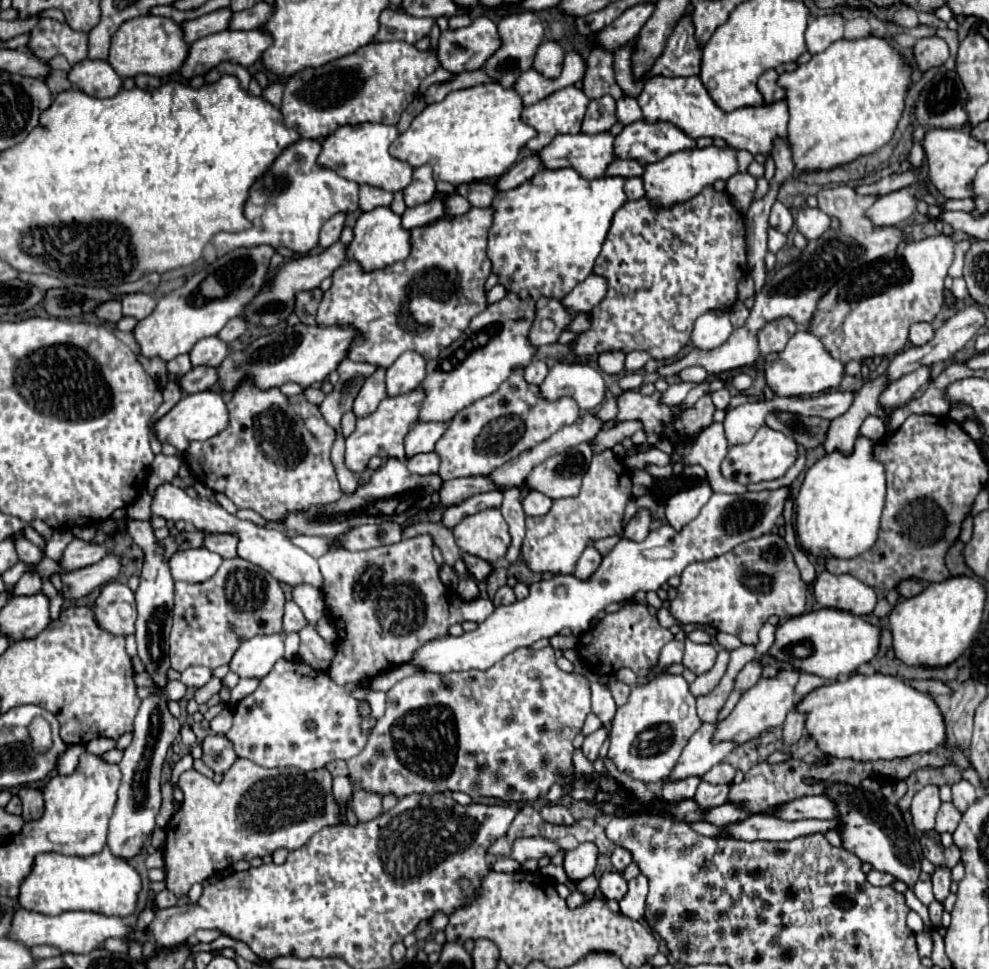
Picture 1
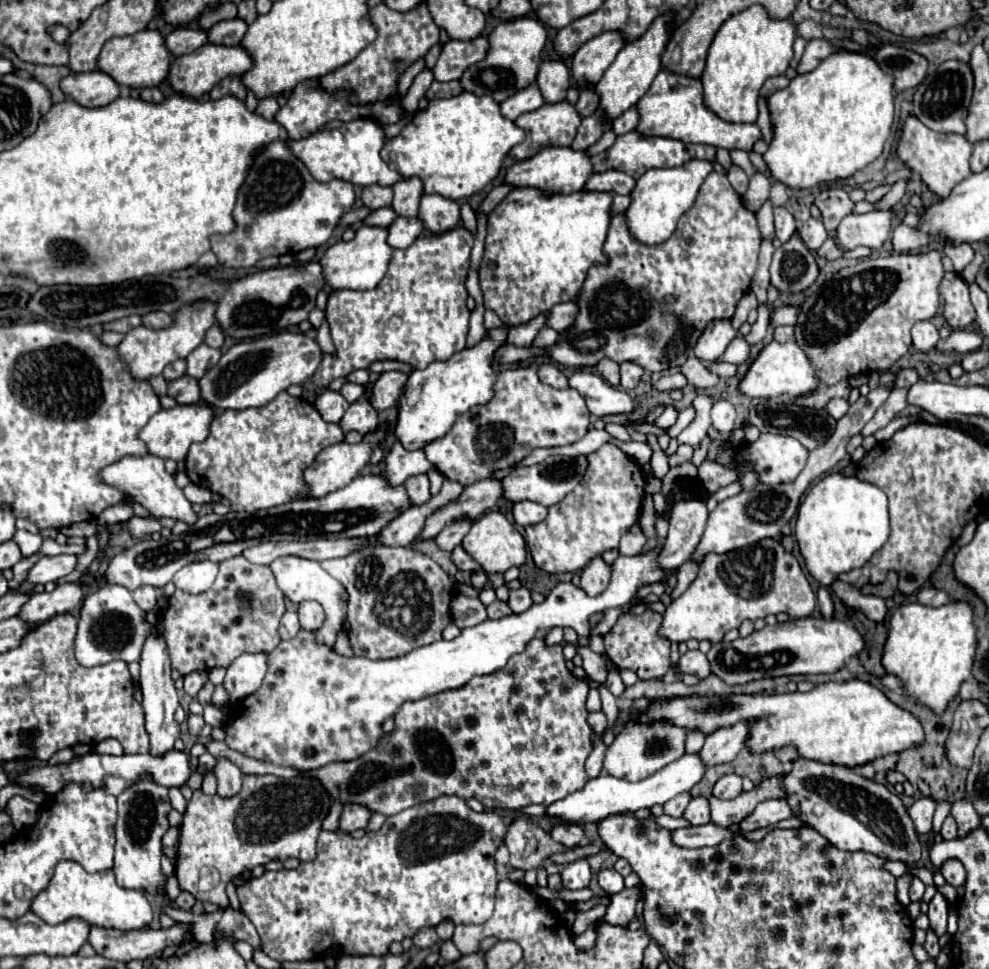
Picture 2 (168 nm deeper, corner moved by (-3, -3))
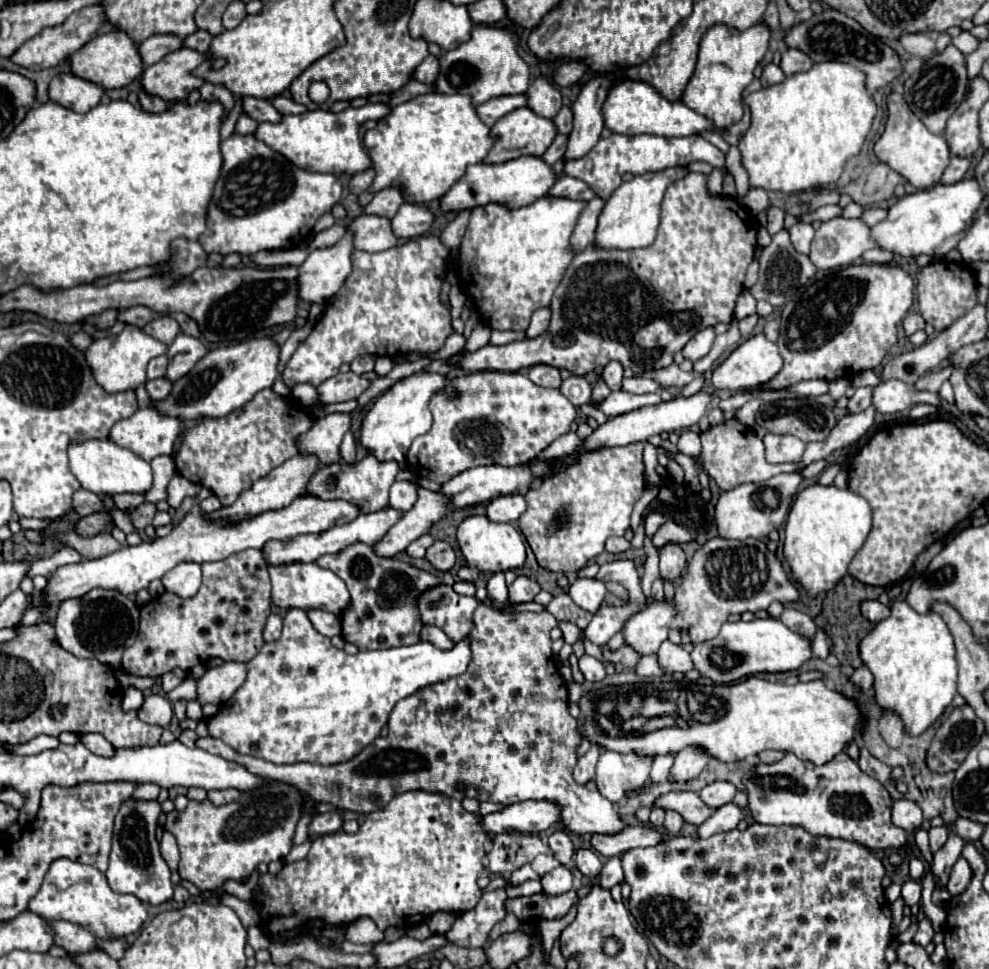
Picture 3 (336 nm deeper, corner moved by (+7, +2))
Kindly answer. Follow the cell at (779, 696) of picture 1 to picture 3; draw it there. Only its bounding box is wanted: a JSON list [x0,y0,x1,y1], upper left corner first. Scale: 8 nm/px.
[670,748,710,782]

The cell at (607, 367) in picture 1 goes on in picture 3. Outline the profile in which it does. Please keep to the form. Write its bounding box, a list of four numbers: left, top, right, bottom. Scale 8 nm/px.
[590,380,610,406]

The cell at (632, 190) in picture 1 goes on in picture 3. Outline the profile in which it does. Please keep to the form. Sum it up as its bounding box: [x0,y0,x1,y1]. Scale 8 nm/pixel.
[570,198,604,254]

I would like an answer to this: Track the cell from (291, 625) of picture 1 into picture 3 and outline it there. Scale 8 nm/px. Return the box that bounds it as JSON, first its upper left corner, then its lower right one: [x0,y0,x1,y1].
[264,614,282,642]

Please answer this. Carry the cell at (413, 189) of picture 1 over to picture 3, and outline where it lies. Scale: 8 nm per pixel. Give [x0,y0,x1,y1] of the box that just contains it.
[364,188,404,218]

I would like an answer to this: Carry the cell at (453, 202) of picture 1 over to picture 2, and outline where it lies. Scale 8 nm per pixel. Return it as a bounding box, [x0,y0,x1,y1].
[418,195,460,233]

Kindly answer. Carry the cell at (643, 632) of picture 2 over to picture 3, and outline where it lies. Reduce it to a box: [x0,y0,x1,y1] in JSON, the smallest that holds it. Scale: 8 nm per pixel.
[604,646,640,668]

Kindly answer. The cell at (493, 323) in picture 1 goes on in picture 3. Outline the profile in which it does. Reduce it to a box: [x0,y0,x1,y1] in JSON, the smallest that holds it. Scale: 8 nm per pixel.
[360,372,448,462]

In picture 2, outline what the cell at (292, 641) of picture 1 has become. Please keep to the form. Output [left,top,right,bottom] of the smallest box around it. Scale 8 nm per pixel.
[298,601,324,631]

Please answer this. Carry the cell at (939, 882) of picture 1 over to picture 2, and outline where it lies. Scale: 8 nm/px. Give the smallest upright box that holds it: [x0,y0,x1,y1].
[928,893,948,935]

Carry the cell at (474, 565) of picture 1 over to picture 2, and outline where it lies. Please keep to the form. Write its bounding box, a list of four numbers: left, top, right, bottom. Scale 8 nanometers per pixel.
[452,547,482,571]

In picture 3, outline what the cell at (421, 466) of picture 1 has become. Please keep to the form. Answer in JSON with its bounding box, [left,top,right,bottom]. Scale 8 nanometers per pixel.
[390,480,416,512]

